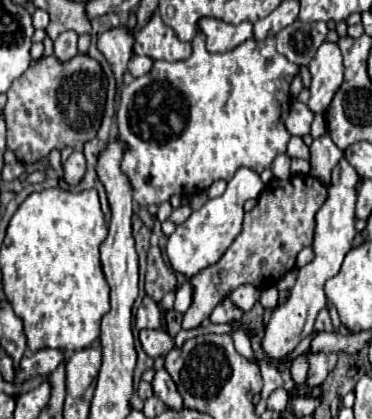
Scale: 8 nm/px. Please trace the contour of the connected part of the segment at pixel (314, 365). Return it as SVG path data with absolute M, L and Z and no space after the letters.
M308 352L308 362L310 362L310 374L308 374L308 382L306 386L298 386L298 394L306 396L314 386L320 386L324 382L324 378L328 376L328 372L334 370L338 360L336 352L318 352L318 354L310 354Z

